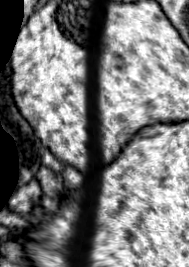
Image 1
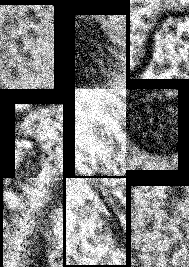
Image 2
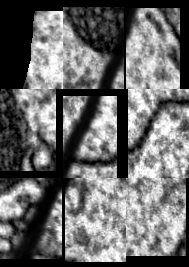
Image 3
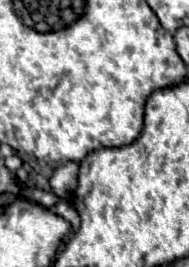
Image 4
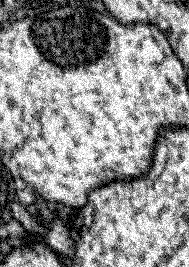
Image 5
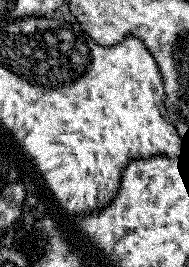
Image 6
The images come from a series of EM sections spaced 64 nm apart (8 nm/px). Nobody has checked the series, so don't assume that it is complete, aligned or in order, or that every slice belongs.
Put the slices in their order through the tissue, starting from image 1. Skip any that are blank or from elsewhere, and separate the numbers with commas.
1, 6, 2, 3, 5, 4

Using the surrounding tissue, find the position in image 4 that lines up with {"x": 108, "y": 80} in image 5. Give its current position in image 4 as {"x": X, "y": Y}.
{"x": 94, "y": 48}

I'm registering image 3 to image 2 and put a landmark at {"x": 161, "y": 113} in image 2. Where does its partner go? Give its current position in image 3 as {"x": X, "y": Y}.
{"x": 102, "y": 15}

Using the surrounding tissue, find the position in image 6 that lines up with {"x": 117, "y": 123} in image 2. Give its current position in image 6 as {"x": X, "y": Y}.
{"x": 85, "y": 144}

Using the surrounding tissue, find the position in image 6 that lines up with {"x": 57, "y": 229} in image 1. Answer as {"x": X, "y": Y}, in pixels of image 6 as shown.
{"x": 30, "y": 227}

